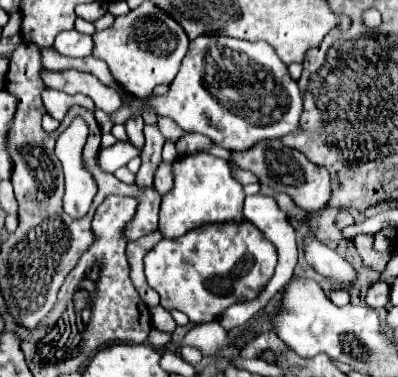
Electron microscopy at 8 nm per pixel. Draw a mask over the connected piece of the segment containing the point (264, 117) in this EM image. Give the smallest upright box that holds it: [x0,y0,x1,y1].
[110,37,302,151]

